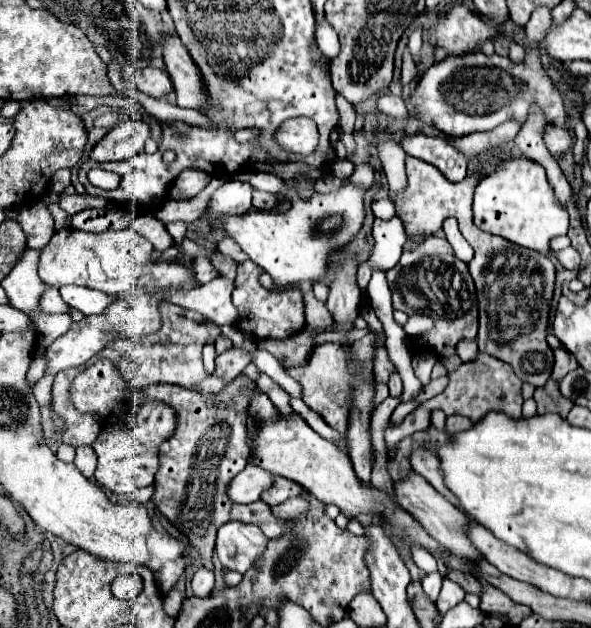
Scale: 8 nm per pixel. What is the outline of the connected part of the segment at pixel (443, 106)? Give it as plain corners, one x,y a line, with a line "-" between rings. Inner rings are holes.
528,25
524,37
524,61
516,63
510,57
472,53
462,57
448,57
432,65
420,79
412,93
412,103
420,111
420,119
434,125
440,133
462,137
474,131
490,131
504,121
526,123
532,107
538,107
550,125
566,127
566,111
562,95
548,77
540,61
540,41
544,39
542,25

